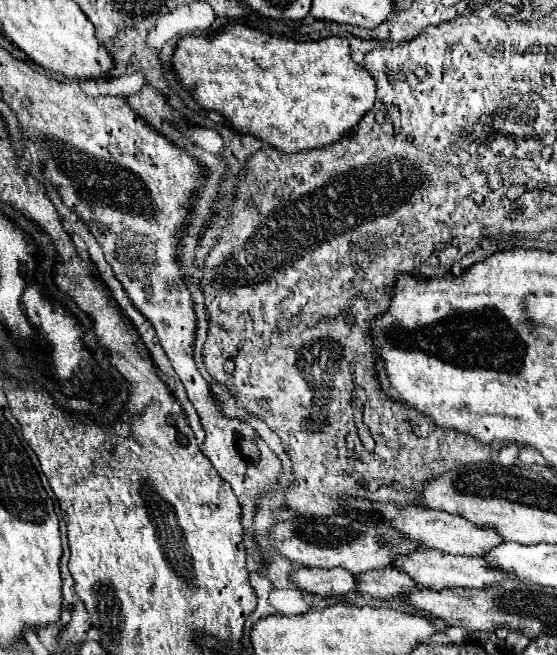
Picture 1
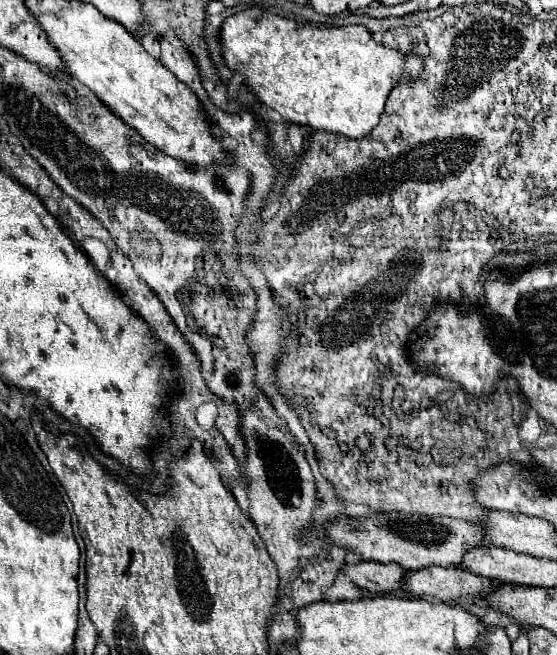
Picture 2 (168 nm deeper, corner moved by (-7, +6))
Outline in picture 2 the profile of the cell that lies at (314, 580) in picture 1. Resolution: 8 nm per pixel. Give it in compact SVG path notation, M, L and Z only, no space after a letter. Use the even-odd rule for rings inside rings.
M343 563L341 573L347 575L355 585L359 585L361 589L369 591L369 593L391 593L399 587L401 579L403 579L403 569L395 563Z

